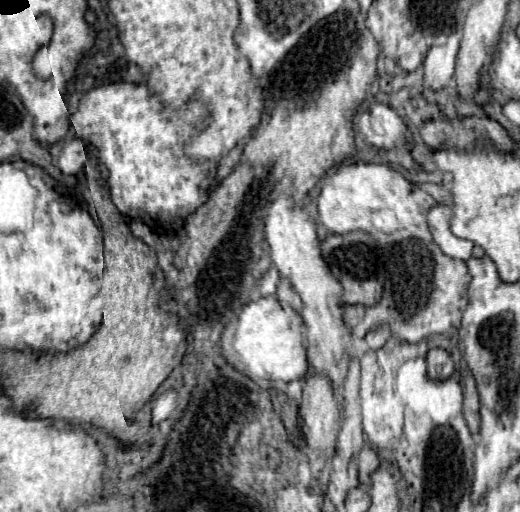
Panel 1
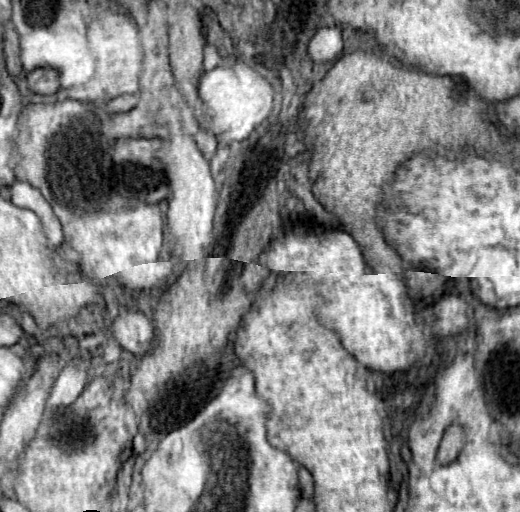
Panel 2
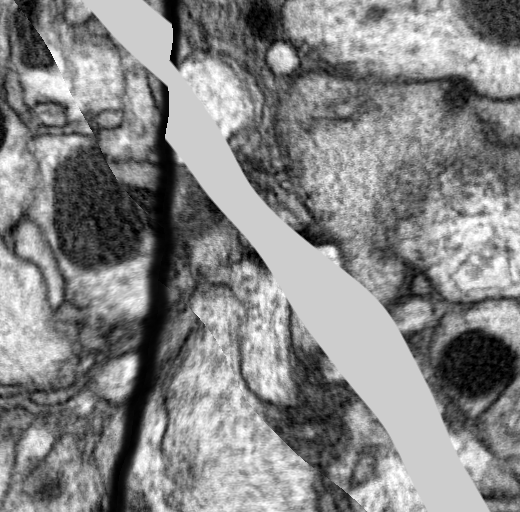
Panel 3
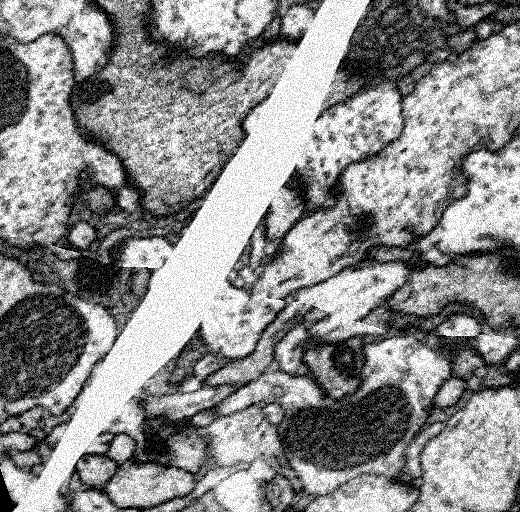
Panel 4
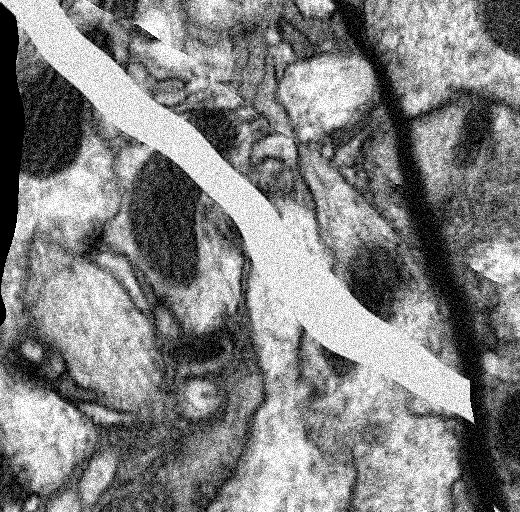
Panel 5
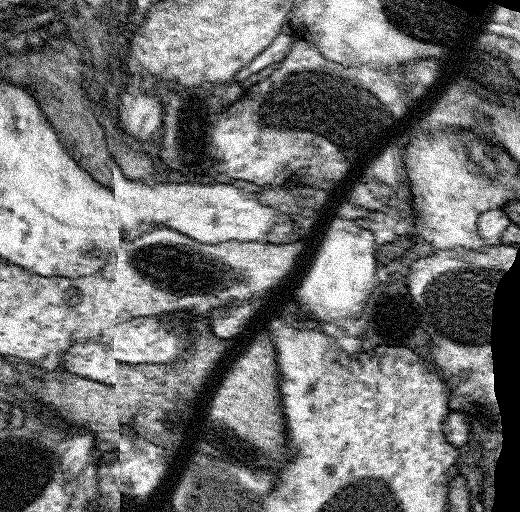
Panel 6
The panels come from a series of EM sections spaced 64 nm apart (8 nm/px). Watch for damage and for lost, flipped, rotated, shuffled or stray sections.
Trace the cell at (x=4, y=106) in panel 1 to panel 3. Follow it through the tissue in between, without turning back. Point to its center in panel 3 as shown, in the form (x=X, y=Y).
(x=485, y=348)

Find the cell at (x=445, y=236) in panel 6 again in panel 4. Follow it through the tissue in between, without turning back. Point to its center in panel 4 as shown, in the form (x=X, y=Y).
(x=170, y=444)

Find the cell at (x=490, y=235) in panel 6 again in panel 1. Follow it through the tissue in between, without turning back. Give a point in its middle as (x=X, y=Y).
(x=357, y=500)

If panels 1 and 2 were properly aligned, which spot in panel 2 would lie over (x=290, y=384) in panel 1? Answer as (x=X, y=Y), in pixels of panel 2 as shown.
(x=214, y=66)

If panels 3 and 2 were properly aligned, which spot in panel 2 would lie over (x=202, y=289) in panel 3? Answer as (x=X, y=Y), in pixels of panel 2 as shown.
(x=268, y=284)

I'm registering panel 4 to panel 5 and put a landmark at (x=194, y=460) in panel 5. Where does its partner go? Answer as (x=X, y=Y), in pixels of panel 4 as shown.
(x=513, y=300)

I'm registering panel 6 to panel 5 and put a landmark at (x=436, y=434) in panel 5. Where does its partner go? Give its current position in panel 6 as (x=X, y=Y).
(x=47, y=344)

